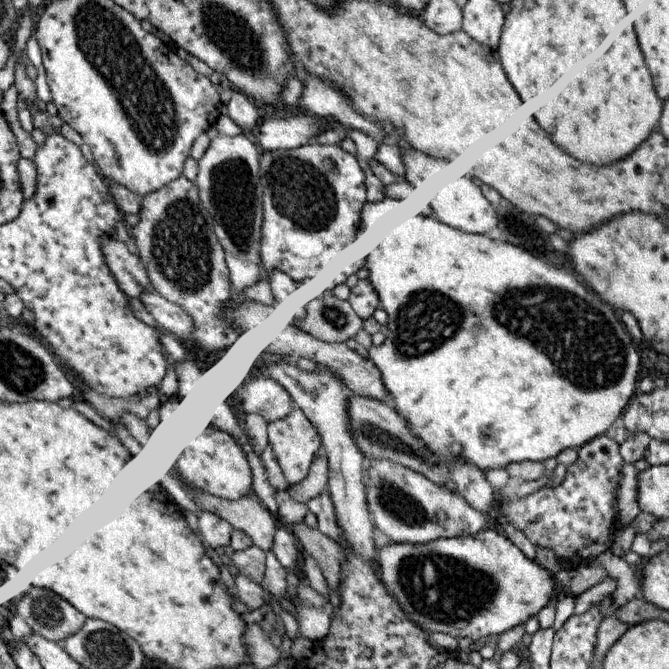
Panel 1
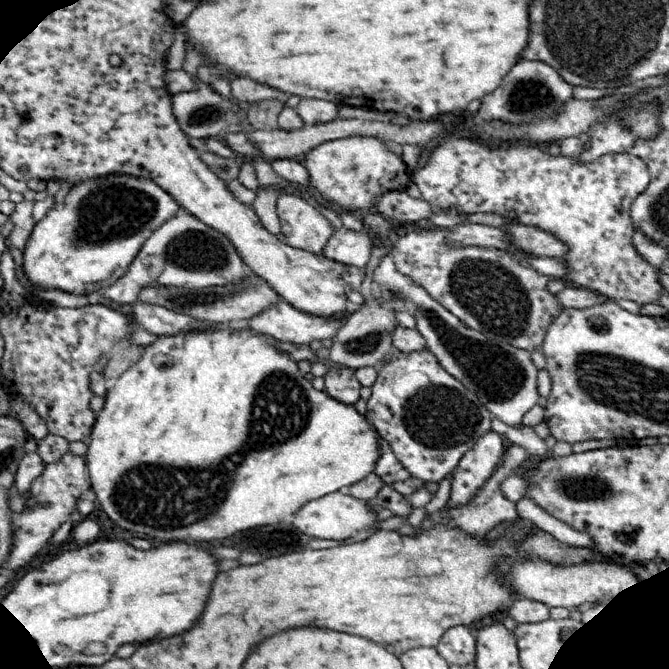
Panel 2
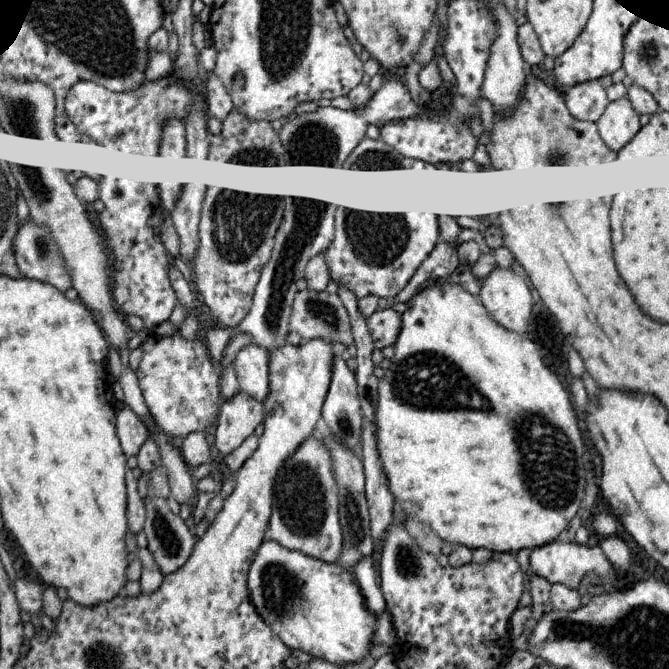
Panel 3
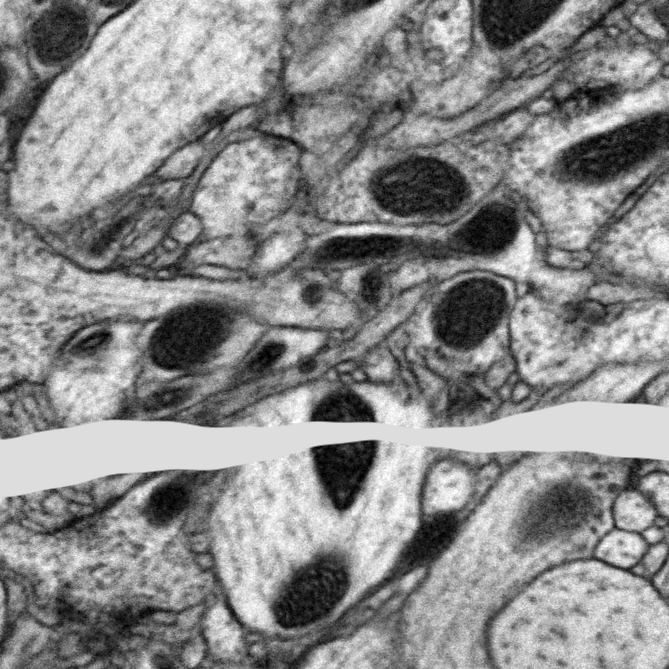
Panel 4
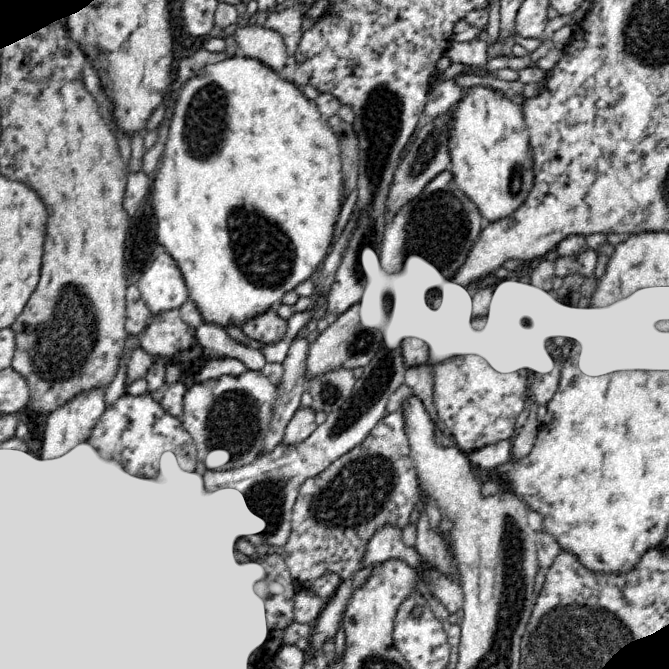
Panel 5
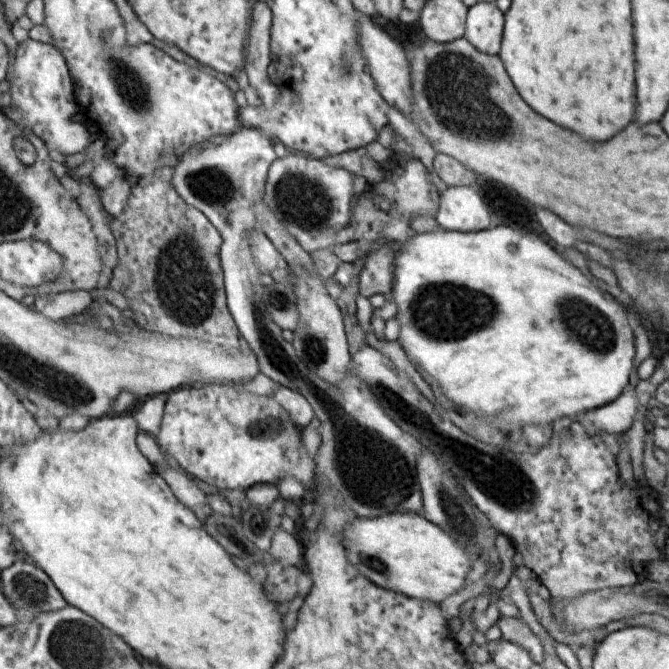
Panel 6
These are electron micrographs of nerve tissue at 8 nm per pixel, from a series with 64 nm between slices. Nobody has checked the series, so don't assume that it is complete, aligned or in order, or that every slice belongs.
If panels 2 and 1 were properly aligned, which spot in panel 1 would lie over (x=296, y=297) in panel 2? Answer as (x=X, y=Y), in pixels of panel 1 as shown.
(x=344, y=394)

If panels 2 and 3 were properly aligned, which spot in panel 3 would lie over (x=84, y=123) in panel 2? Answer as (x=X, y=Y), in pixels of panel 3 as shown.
(x=218, y=657)

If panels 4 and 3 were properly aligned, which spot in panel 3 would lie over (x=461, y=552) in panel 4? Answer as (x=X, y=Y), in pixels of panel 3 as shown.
(x=570, y=310)

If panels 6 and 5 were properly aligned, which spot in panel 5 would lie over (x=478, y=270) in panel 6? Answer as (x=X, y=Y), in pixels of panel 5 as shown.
(x=209, y=240)

